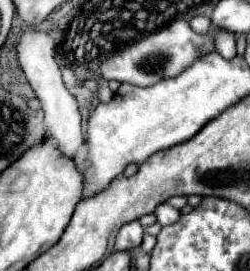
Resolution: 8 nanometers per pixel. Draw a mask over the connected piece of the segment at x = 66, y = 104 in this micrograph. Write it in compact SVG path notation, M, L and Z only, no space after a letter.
M28 28L20 36L16 50L18 50L20 68L24 70L28 84L32 86L36 98L42 104L46 138L56 142L56 148L60 152L60 156L74 158L74 154L78 152L78 148L84 142L84 138L82 138L82 124L80 124L80 112L78 112L76 98L66 90L66 86L64 86L64 82L60 78L60 68L58 68L58 62L56 62L56 54L58 54L56 40L48 32L44 32L44 30Z

